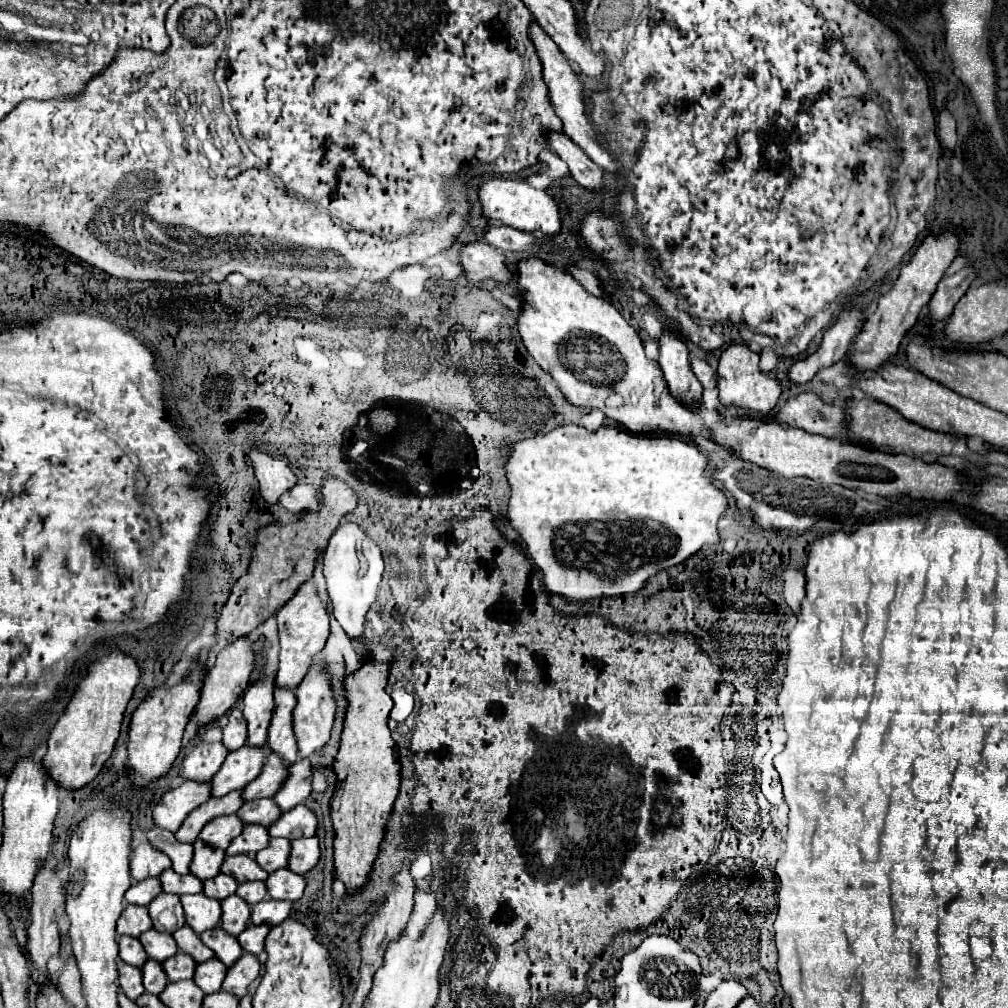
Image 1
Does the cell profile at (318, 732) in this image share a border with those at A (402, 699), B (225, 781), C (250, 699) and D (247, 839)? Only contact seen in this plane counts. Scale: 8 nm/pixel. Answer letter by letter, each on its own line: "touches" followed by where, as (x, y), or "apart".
A: apart
B: apart
C: apart
D: apart

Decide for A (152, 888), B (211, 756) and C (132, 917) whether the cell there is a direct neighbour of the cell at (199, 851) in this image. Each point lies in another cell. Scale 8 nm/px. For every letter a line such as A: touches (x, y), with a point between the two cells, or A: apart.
A: apart
B: apart
C: apart

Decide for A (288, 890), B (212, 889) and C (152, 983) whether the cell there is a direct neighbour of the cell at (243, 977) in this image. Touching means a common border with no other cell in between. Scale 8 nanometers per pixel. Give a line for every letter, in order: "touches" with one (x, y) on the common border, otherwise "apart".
A: apart
B: apart
C: apart

